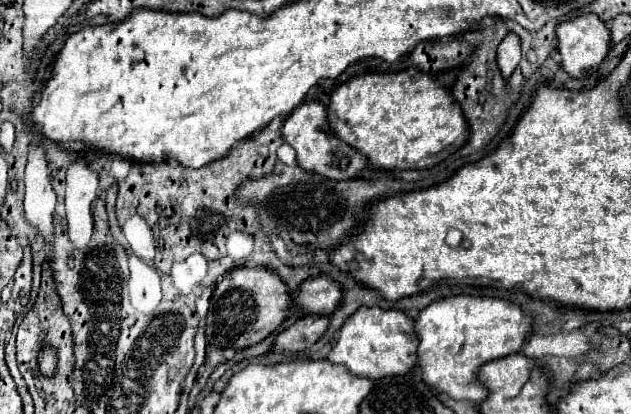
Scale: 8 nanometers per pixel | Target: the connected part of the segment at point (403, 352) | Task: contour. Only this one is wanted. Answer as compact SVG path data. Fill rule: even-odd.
M359 308L341 326L339 340L333 344L331 352L327 354L327 360L345 364L349 368L349 372L353 372L357 376L379 380L379 378L385 378L385 376L399 376L399 374L409 372L413 368L413 352L415 352L415 348L417 348L417 334L413 332L413 320L407 318L403 312L399 312L399 310L383 310L383 308Z

